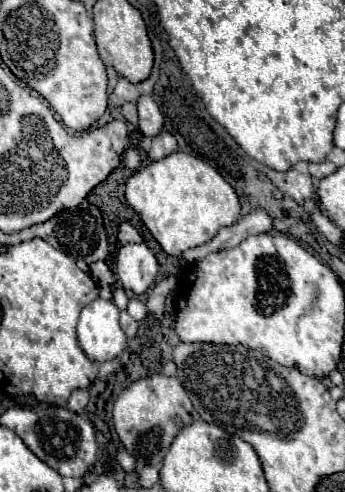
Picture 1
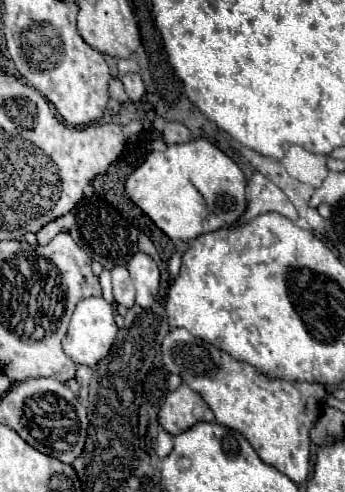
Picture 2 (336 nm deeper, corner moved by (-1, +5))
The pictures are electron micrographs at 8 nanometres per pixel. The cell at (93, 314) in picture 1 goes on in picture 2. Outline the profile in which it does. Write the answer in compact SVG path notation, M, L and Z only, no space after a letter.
M85 298L77 304L77 308L71 316L69 330L63 340L63 350L75 364L95 366L101 358L105 358L109 354L109 348L113 346L115 336L117 336L117 324L113 318L111 304L107 304L103 298Z

